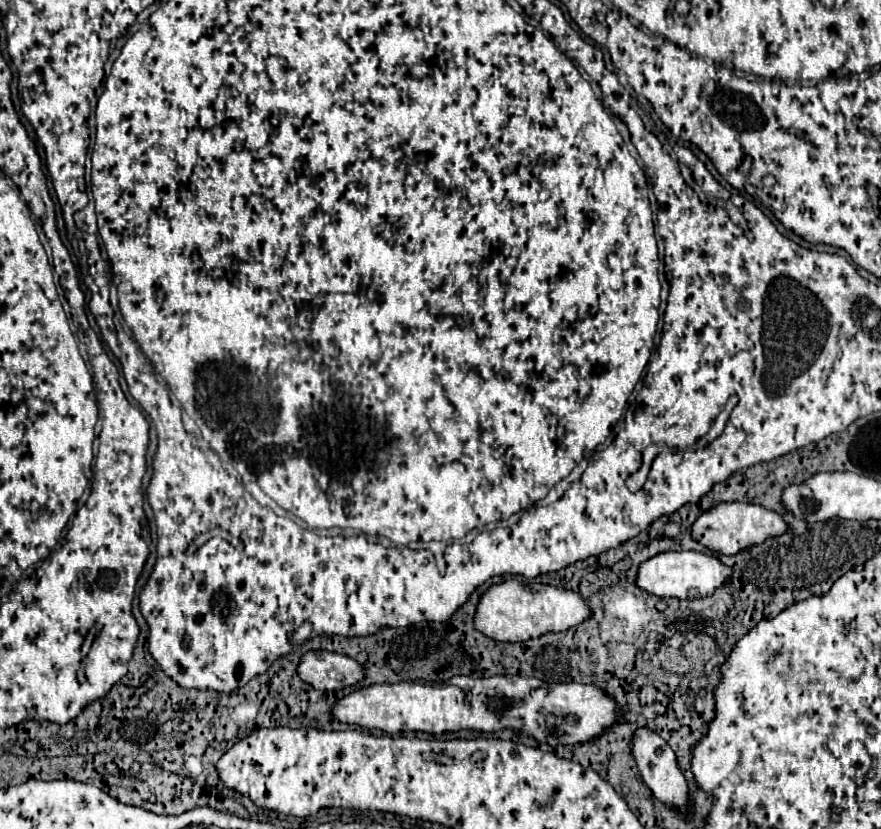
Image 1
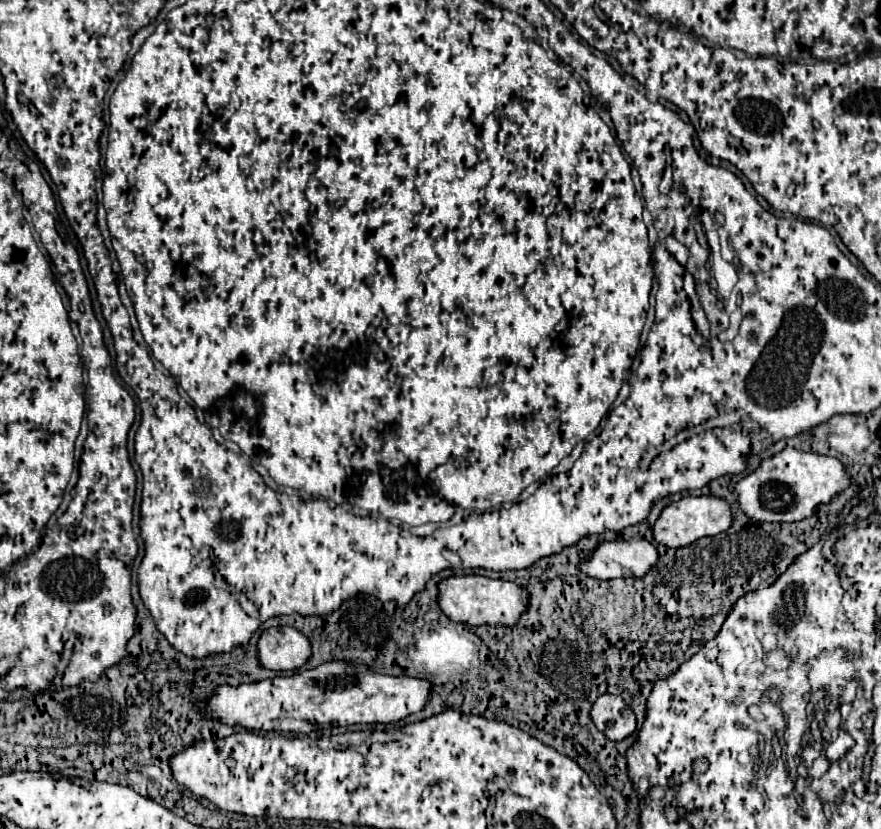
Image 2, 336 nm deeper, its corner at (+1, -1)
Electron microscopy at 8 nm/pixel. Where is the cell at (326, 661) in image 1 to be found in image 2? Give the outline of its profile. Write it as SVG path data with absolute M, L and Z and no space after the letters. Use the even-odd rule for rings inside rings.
M291 626L269 628L259 638L259 660L275 672L291 672L307 664L311 642Z

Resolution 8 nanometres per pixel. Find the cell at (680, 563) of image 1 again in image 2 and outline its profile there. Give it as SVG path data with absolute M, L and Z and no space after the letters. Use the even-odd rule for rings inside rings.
M647 540L601 542L593 556L579 568L583 574L597 580L613 578L643 578L659 562L657 548Z

